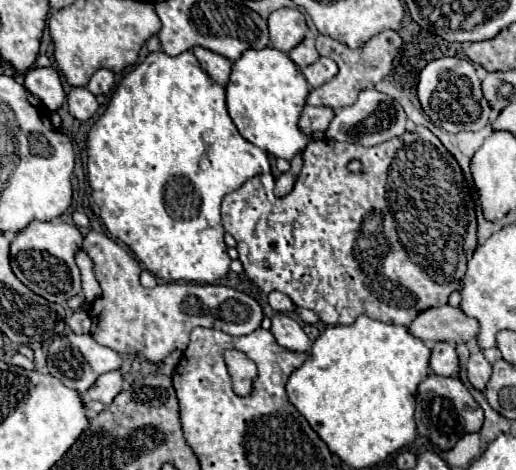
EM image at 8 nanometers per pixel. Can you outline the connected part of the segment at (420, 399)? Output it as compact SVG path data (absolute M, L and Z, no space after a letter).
M430 373L418 385L418 397L416 397L418 433L426 435L442 451L452 449L454 443L462 435L472 433L472 431L480 431L482 421L484 421L484 413L482 413L480 405L472 399L470 391L464 387L464 383L458 377L440 377L436 373Z

